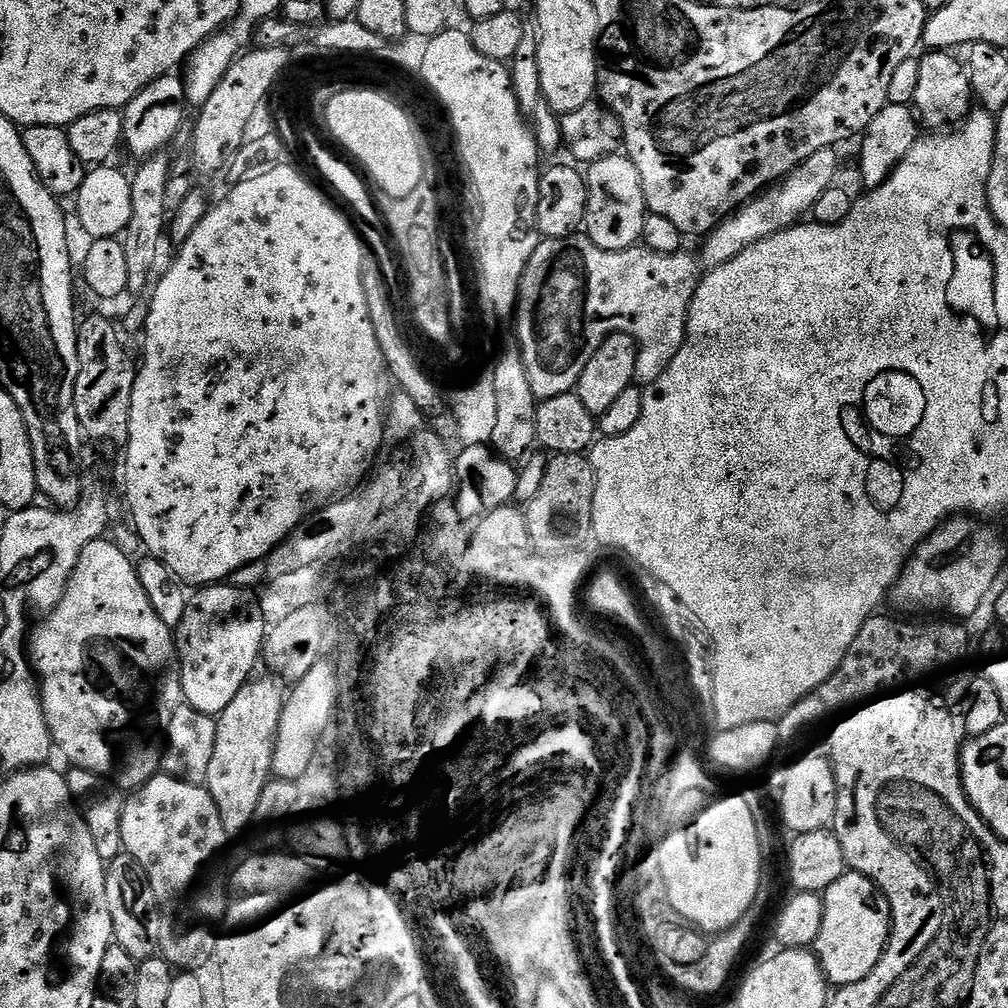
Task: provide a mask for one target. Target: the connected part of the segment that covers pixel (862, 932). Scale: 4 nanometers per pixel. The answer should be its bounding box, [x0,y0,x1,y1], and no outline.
[814,878,892,989]

